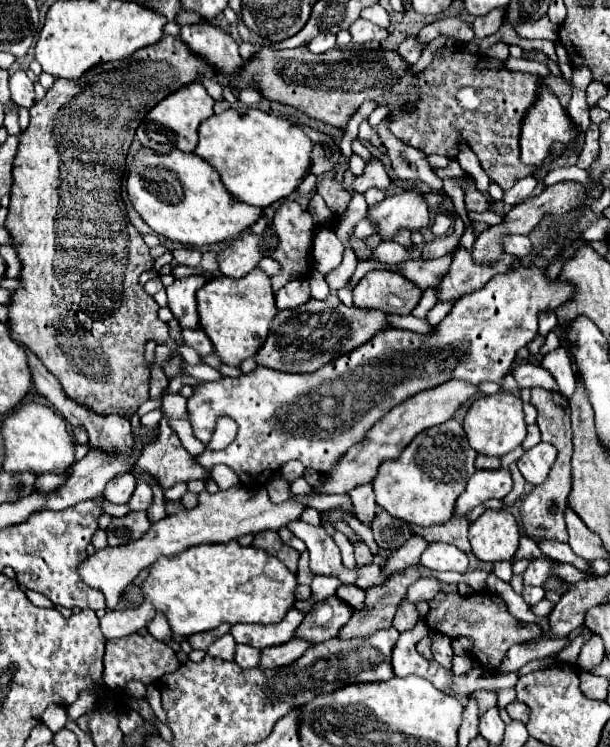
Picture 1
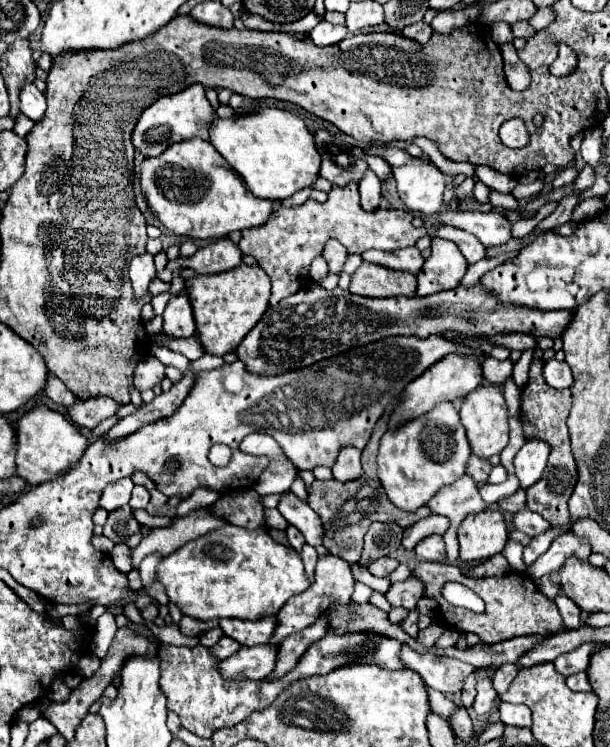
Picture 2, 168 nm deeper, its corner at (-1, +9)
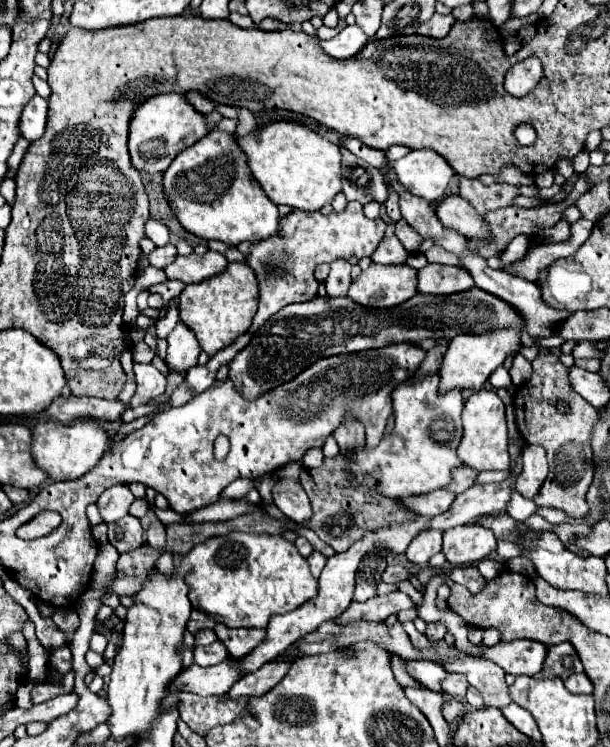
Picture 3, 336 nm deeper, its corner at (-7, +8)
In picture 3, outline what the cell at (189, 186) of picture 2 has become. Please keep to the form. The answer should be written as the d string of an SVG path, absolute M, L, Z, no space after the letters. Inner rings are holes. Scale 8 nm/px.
M210 131L198 143L182 151L164 173L168 203L182 227L200 239L218 239L228 245L260 241L274 235L280 213L254 179L248 157L226 131Z

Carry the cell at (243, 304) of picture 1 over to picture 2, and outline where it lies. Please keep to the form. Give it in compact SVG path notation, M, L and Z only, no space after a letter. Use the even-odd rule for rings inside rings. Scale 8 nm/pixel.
M240 264L228 272L194 276L186 280L186 292L192 302L196 332L204 350L214 356L224 356L228 352L234 352L244 336L252 330L252 326L256 326L256 322L262 318L270 300L270 282L268 274L264 274L260 266Z

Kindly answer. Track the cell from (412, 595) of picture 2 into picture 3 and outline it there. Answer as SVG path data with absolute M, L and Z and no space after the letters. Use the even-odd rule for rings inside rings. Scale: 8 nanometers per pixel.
M394 591L388 595L376 595L364 603L352 601L350 607L338 619L334 619L334 623L348 625L352 621L384 621L388 615L396 615L398 611L410 607L414 607L412 599L402 591Z

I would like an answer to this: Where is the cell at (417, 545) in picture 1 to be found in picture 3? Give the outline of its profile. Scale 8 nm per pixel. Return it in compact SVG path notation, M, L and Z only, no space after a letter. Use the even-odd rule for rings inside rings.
M512 477L502 481L502 483L488 483L488 485L474 485L468 491L456 495L454 505L442 513L432 517L428 529L438 529L446 531L458 525L470 525L482 515L492 515L492 513L506 513L512 485Z

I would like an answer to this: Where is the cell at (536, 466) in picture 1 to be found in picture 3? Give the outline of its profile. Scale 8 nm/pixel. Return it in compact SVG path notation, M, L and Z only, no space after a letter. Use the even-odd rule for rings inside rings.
M526 445L522 453L522 473L516 479L516 491L524 497L536 495L548 475L546 453L540 445Z

